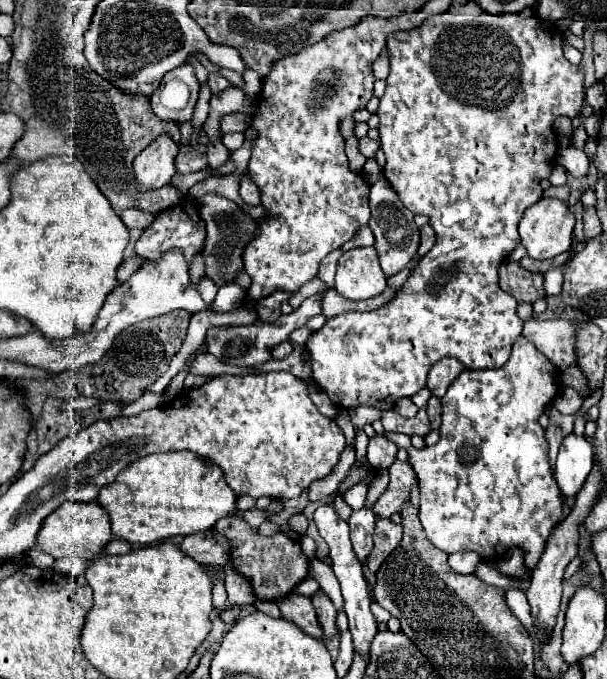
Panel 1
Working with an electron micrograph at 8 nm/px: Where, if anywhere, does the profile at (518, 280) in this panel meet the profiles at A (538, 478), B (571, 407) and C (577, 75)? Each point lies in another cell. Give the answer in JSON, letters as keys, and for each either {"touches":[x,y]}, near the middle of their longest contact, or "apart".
{"A":"apart","B":"apart","C":{"touches":[500,285]}}

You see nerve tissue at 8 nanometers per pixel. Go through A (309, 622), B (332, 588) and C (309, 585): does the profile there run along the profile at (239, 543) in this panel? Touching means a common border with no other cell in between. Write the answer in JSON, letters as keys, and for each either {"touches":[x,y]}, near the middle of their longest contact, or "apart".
{"A":{"touches":[284,597]},"B":{"touches":[309,567]},"C":{"touches":[299,582]}}

